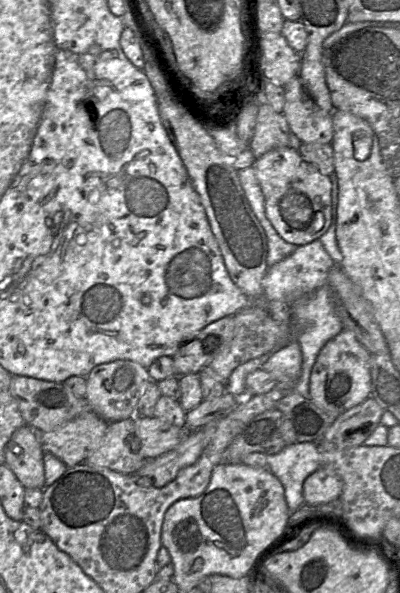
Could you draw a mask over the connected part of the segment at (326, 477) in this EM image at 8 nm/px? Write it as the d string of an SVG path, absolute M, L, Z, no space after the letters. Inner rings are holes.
M320 467L305 479L303 496L309 505L327 504L338 499L342 489L341 478L330 469Z

